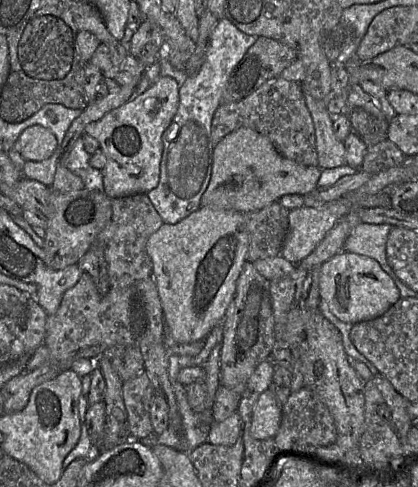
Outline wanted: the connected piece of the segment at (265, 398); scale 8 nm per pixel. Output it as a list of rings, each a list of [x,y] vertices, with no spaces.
[[[268,388],[258,397],[251,420],[250,433],[257,440],[274,438],[280,428],[282,407]]]

